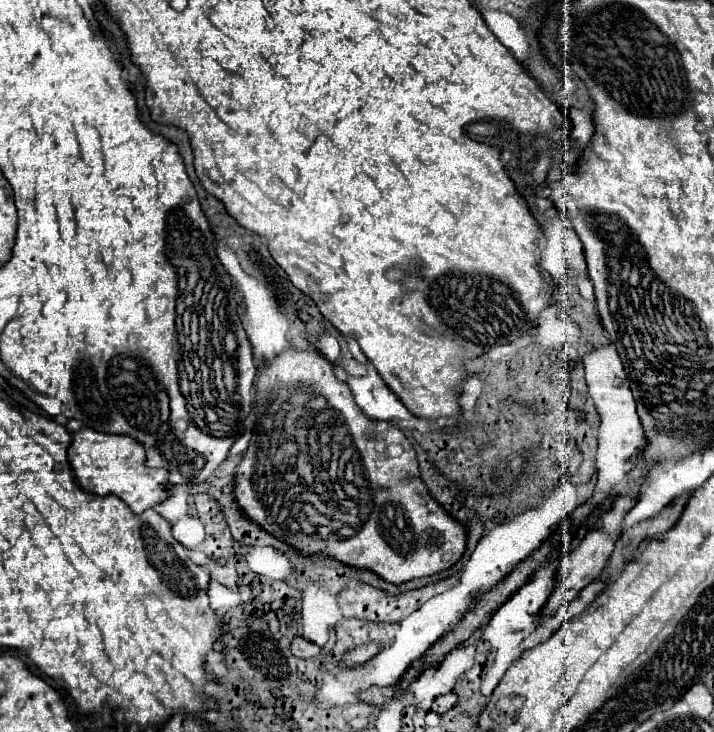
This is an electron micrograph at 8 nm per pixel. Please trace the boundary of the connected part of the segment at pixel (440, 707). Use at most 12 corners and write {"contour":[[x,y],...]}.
{"contour":[[456,695],[438,697],[430,711],[444,715],[456,705]]}

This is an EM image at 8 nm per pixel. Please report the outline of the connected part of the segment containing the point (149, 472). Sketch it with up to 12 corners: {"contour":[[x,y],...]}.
{"contour":[[76,431],[68,463],[94,495],[134,513],[174,487],[146,467],[144,447],[122,435]]}

